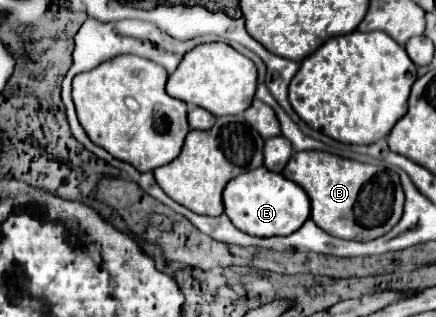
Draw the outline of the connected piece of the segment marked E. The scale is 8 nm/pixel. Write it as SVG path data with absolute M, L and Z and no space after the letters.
M256 168L242 172L234 180L230 180L224 188L224 214L250 236L288 236L296 232L310 218L310 198L302 186L284 178L278 172L270 172L268 168Z

